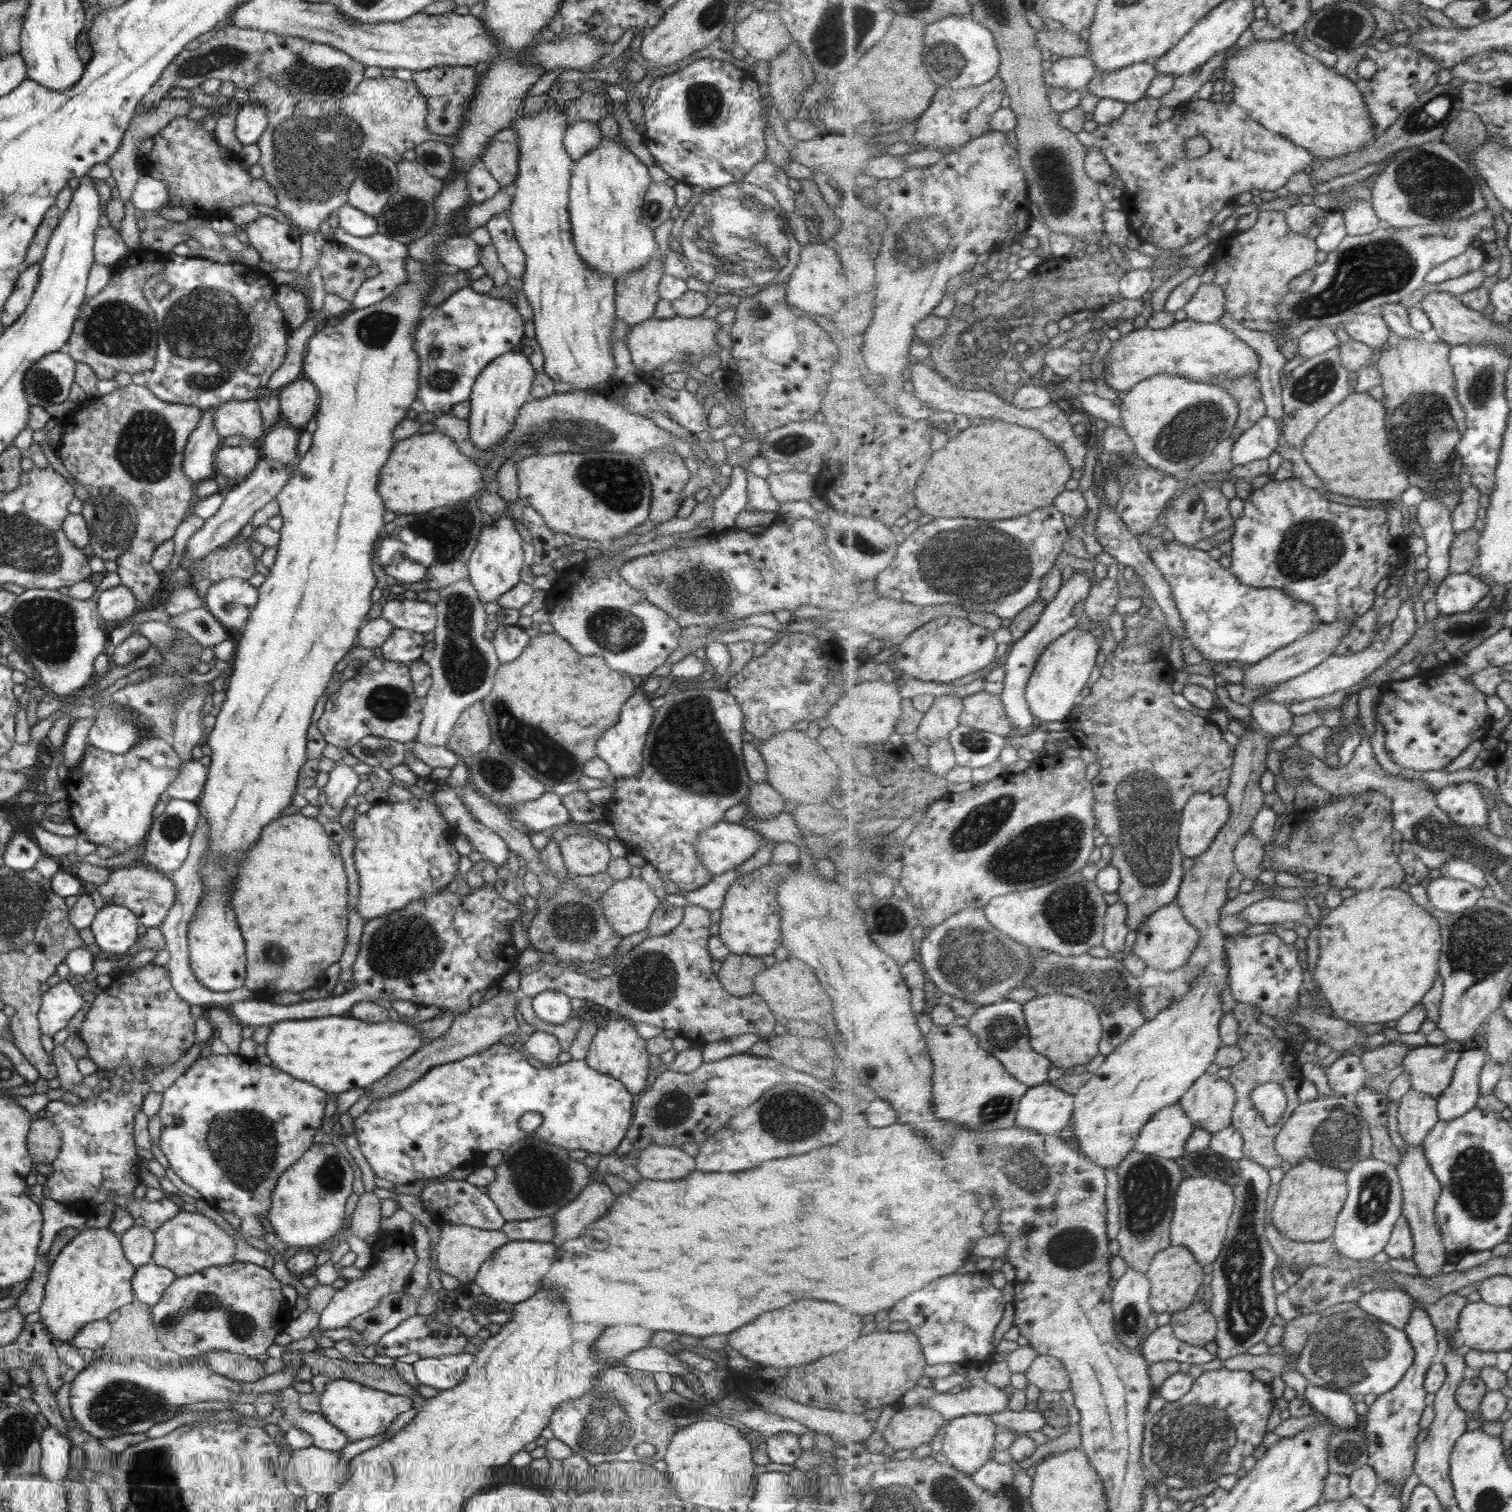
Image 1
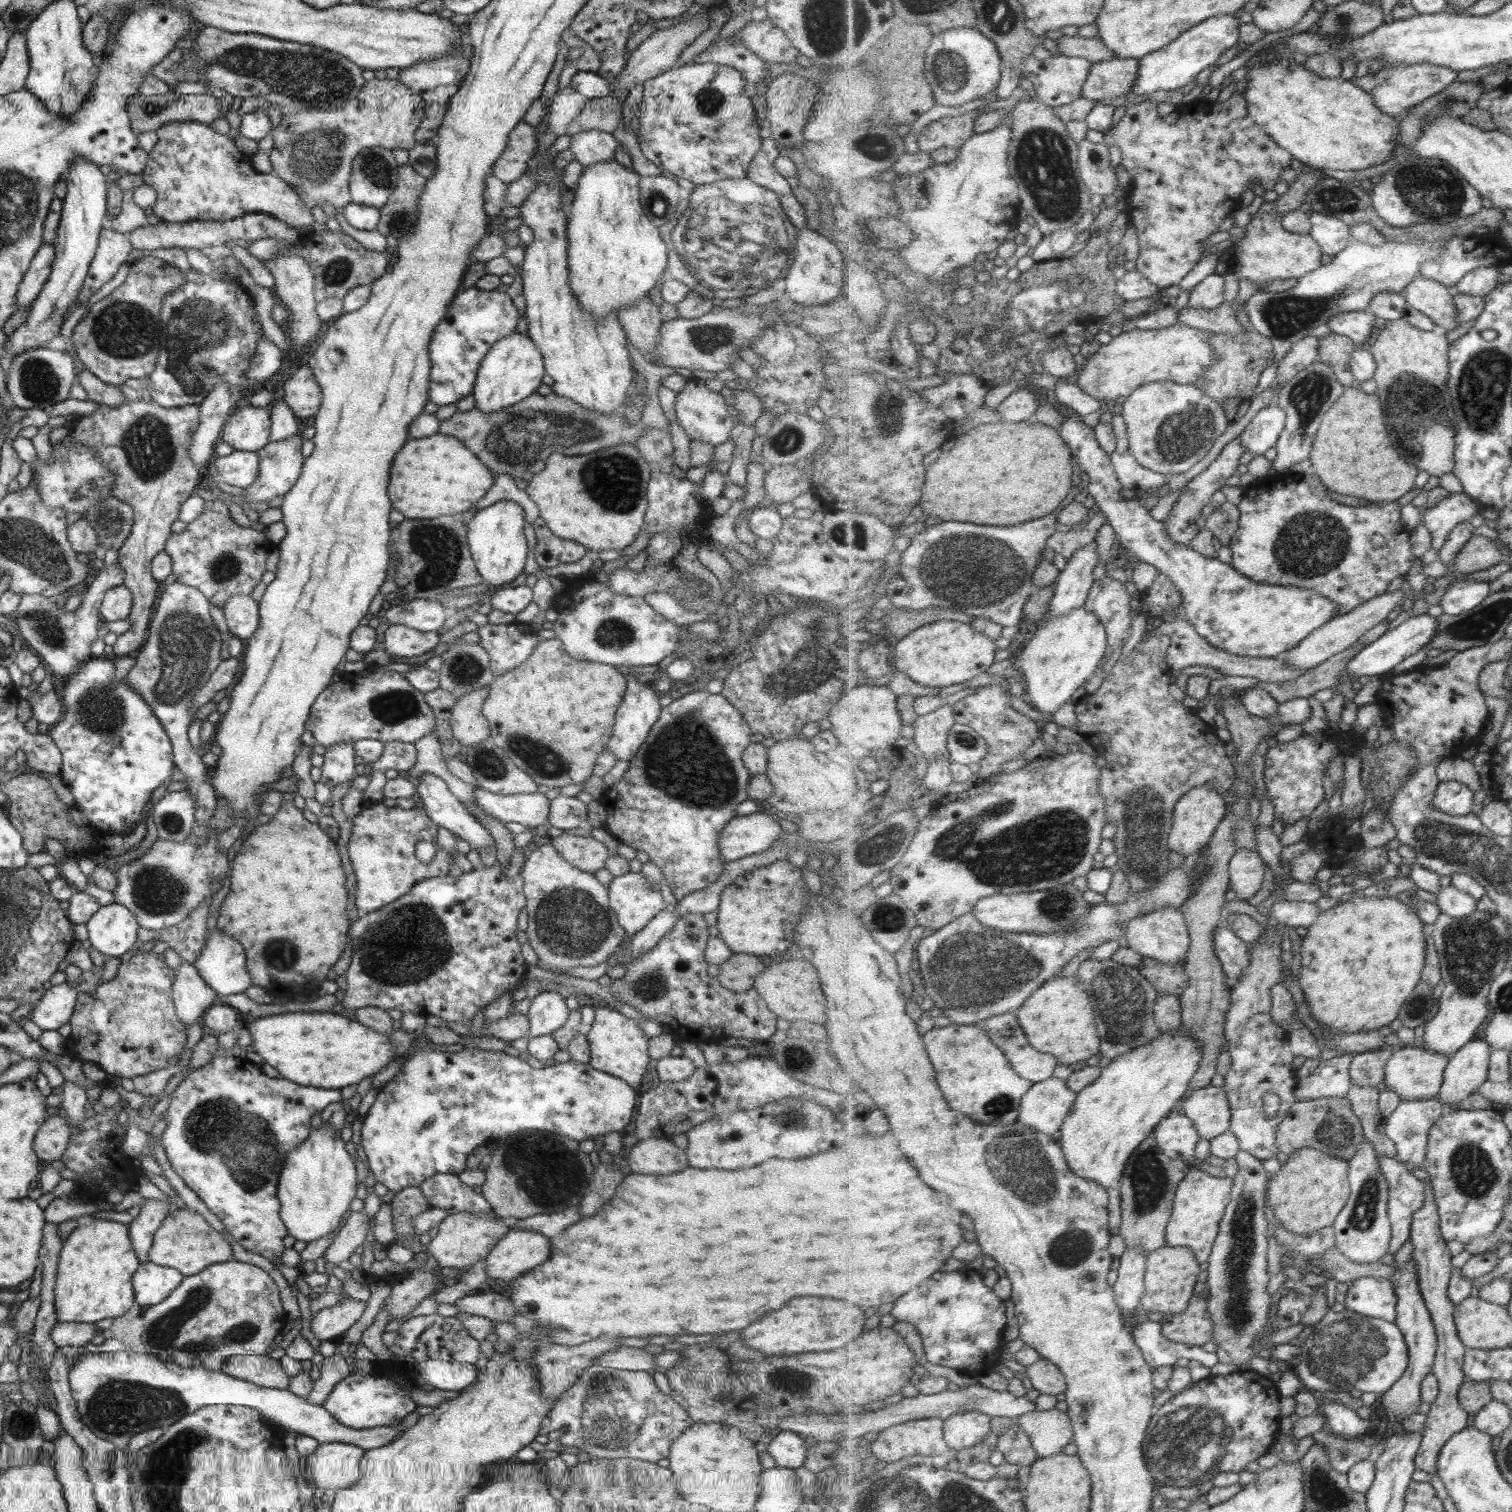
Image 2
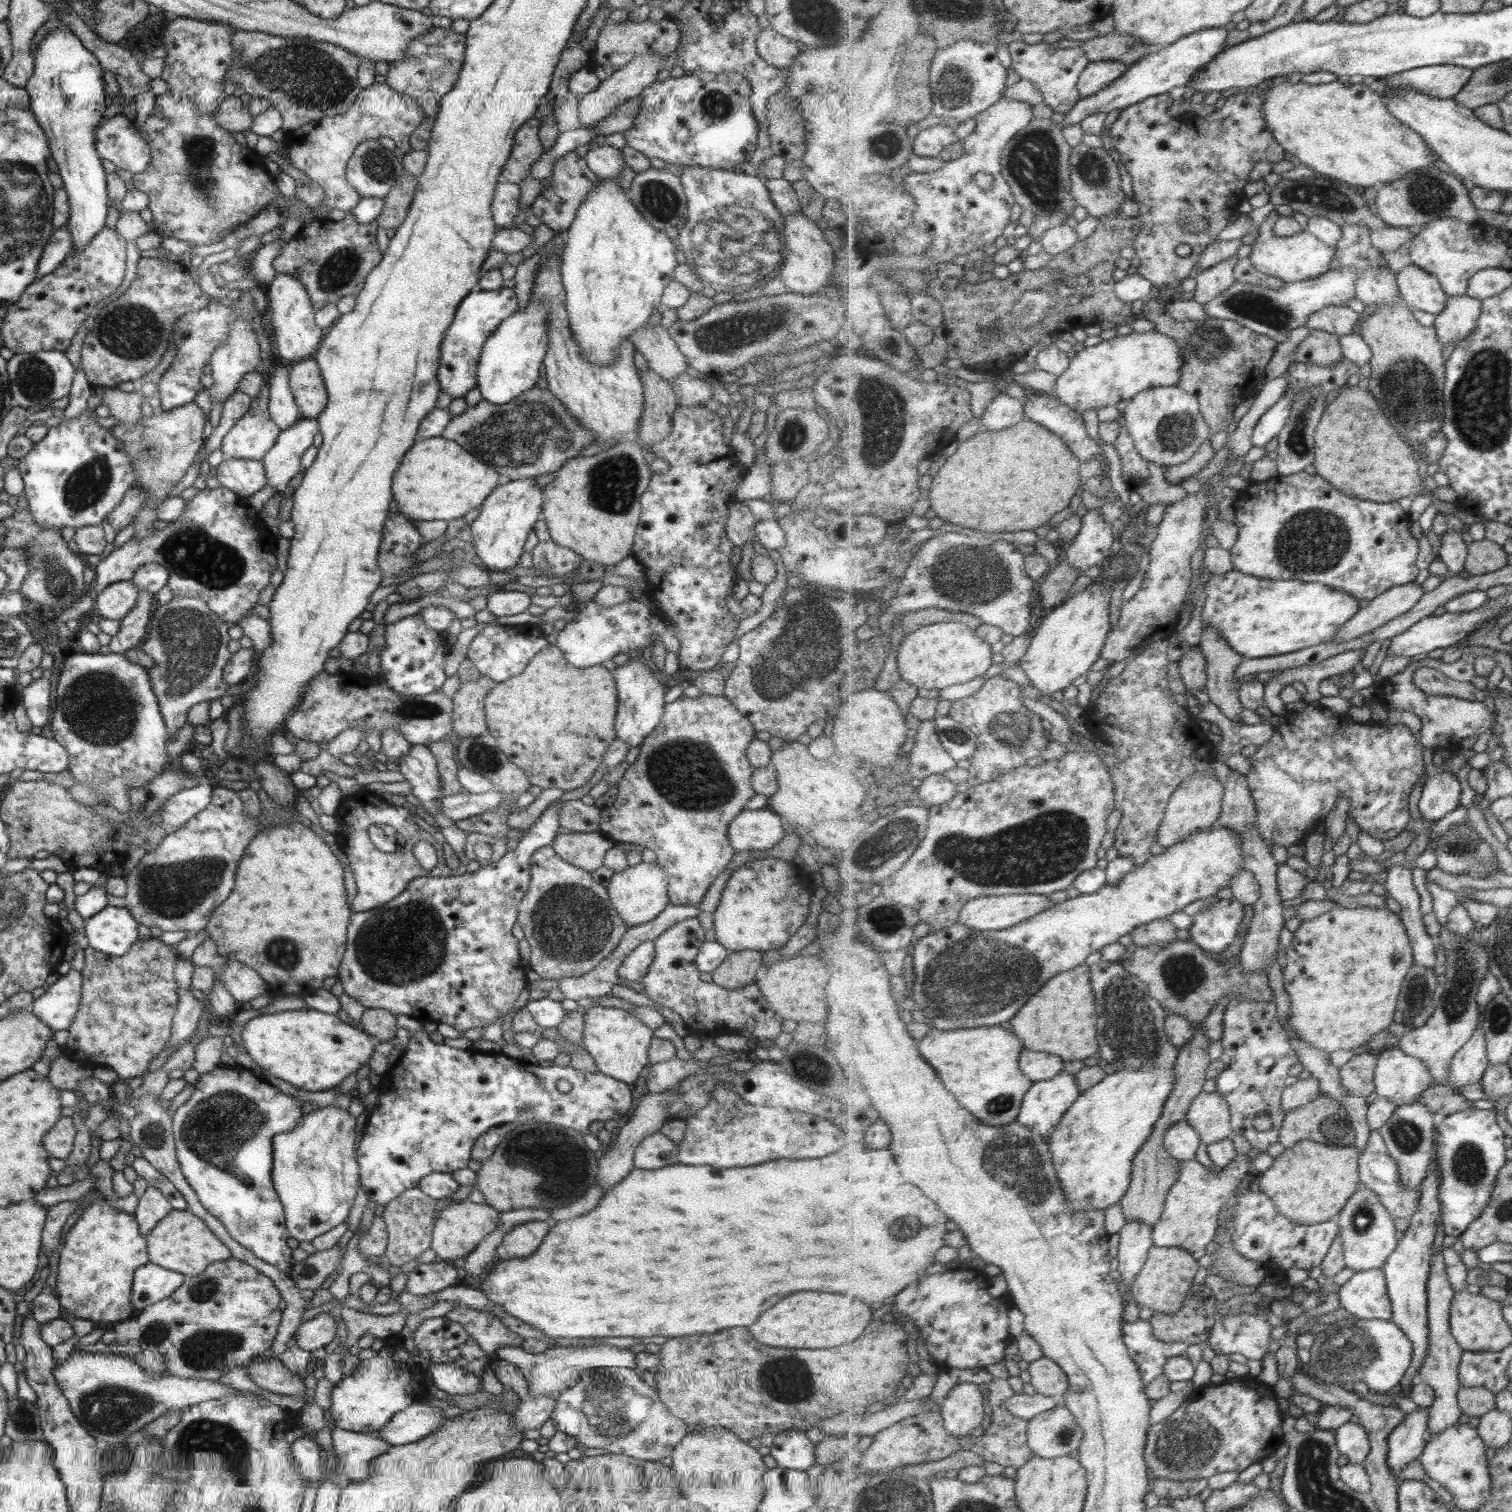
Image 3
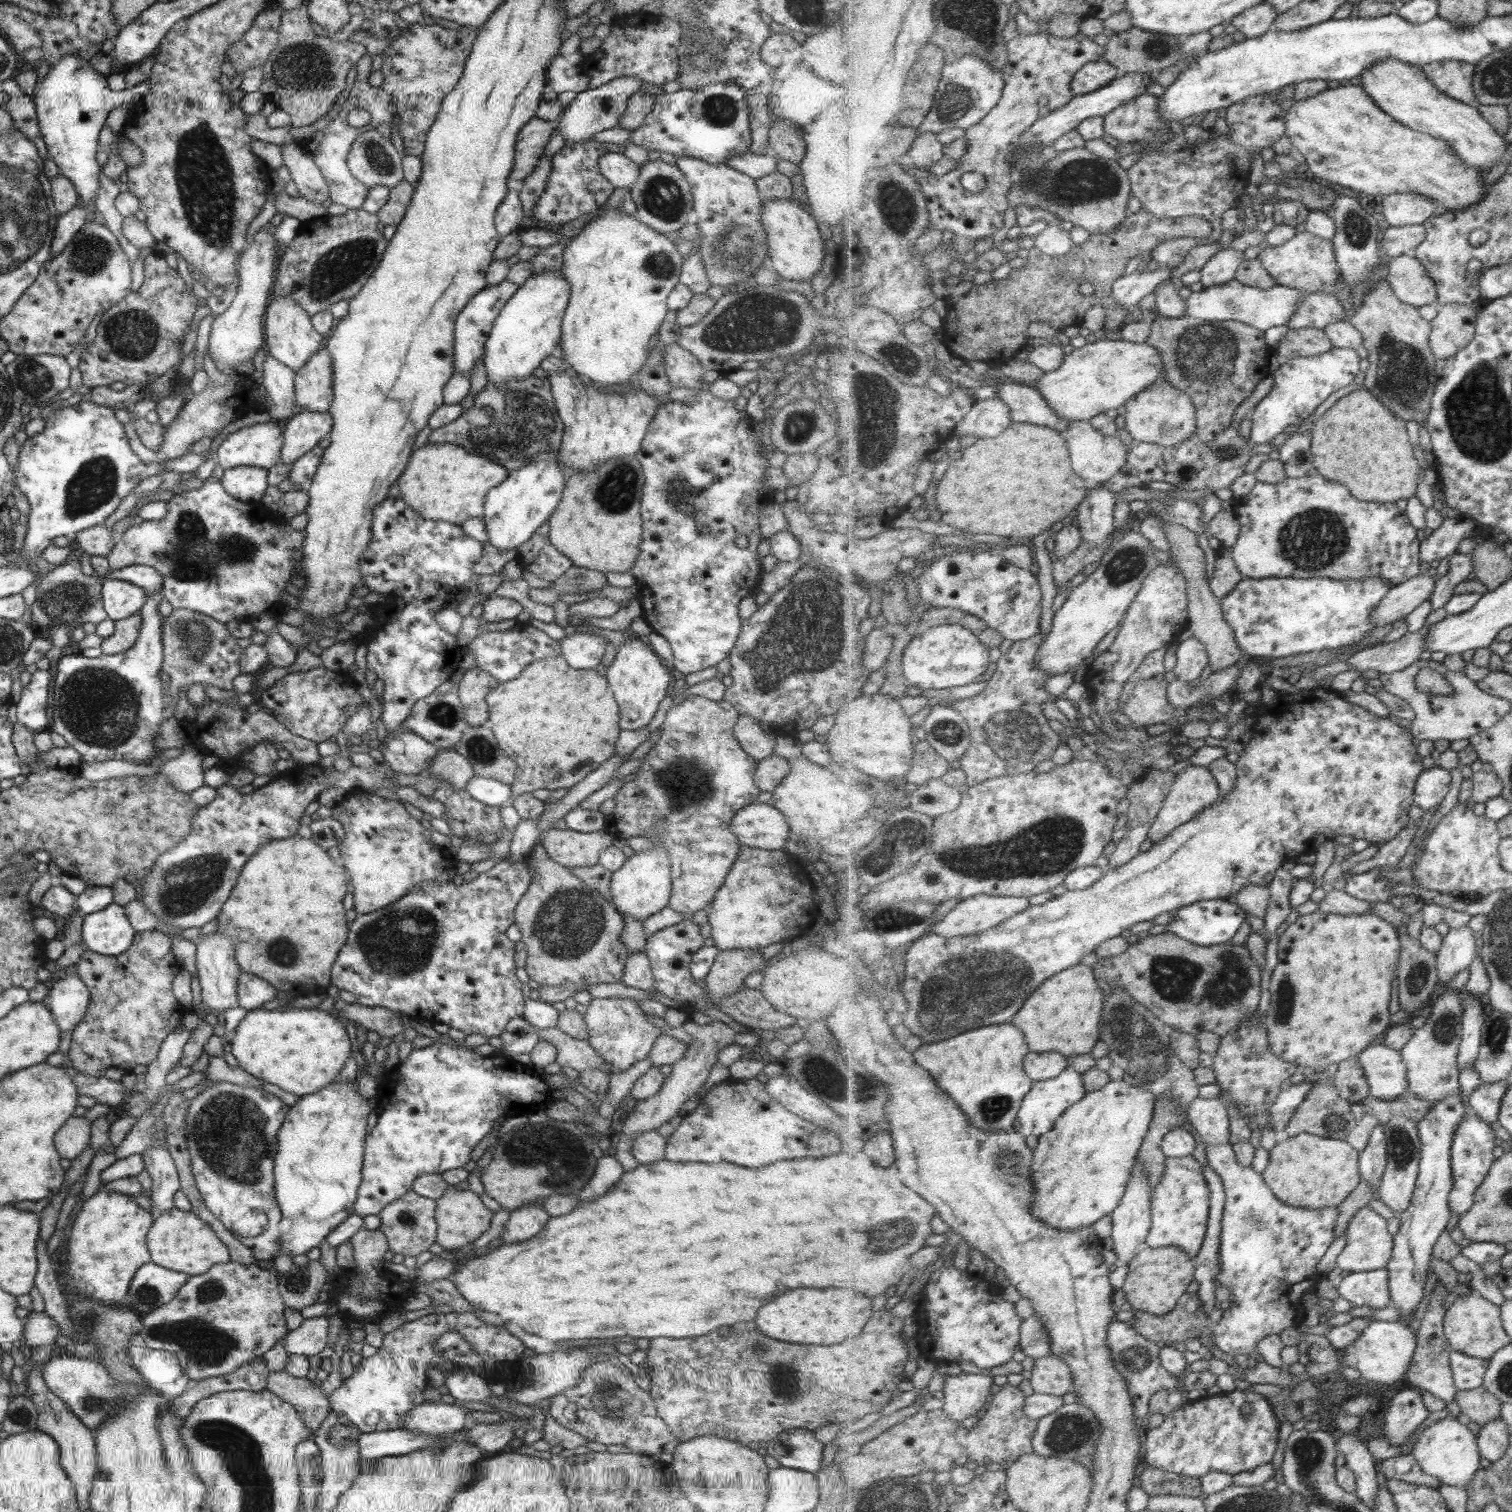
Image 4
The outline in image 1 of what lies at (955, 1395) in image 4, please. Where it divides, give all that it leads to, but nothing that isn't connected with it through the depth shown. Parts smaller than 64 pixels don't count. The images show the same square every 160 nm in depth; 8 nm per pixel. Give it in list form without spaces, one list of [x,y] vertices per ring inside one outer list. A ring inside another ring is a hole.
[[[968,1414],[954,1418],[945,1426],[941,1452],[947,1458],[948,1463],[955,1467],[955,1470],[973,1476],[987,1462],[993,1461],[995,1452],[991,1448],[995,1444],[995,1434],[997,1434],[998,1430],[999,1427],[989,1415]]]

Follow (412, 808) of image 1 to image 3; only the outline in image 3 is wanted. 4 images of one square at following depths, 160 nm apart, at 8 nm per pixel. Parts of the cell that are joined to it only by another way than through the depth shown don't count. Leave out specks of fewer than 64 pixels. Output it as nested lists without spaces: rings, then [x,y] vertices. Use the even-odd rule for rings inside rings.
[[[358,791],[347,800],[346,805],[337,811],[336,817],[342,825],[339,840],[343,840],[343,852],[349,860],[349,868],[353,872],[353,880],[355,880],[355,886],[357,886],[357,894],[351,902],[351,910],[355,910],[355,912],[371,910],[371,908],[377,908],[379,904],[385,904],[385,902],[403,892],[408,882],[414,878],[423,875],[445,877],[454,873],[445,865],[441,843],[435,841],[429,833],[423,831],[415,823],[412,811],[408,806],[396,807],[387,803],[377,794]],[[373,823],[382,823],[391,826],[392,829],[394,828],[405,839],[403,846],[392,853],[384,853],[376,849],[367,836],[367,827]],[[419,840],[428,842],[437,853],[436,865],[431,870],[421,868],[421,865],[413,856],[413,845]]]

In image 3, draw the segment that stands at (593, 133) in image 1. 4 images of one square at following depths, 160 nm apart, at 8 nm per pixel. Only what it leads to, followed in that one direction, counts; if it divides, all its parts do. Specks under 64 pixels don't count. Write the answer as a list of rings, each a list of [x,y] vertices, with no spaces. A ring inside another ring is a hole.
[[[611,145],[591,146],[583,158],[589,171],[599,179],[616,180],[625,166],[621,151]]]

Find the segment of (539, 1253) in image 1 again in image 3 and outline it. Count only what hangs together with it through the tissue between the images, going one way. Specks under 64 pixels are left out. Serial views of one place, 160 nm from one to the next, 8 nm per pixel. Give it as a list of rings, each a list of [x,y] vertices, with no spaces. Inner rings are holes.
[[[536,1220],[515,1225],[500,1240],[496,1248],[497,1260],[505,1262],[509,1258],[521,1258],[531,1254],[539,1246],[549,1227],[545,1221]]]

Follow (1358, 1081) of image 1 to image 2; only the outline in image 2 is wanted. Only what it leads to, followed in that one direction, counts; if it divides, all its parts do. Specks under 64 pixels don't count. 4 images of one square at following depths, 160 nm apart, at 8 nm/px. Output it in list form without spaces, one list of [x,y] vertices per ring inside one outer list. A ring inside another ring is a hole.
[[[1355,1053],[1319,1062],[1312,1075],[1299,1080],[1294,1093],[1299,1102],[1320,1098],[1345,1098],[1353,1086],[1350,1069]]]

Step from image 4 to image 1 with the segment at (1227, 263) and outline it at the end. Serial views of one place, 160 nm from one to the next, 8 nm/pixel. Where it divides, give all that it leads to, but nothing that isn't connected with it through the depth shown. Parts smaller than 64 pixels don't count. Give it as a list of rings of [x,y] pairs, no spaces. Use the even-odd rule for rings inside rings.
[[[1215,282],[1203,283],[1184,311],[1197,322],[1217,323],[1226,314],[1226,291]]]

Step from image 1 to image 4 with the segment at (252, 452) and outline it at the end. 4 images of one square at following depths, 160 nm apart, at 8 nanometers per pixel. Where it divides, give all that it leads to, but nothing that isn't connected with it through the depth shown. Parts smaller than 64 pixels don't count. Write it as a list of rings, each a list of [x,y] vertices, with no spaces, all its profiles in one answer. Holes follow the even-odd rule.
[[[236,466],[224,470],[219,482],[223,490],[240,502],[260,501],[267,488],[267,470],[257,466]]]

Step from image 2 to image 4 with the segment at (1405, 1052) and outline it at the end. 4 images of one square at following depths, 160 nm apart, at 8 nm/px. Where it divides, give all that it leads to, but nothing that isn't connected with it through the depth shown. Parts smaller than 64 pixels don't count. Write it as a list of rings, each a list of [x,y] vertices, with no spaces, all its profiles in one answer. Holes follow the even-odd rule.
[[[1379,1040],[1359,1054],[1369,1086],[1370,1094],[1382,1099],[1399,1098],[1409,1089],[1407,1064],[1402,1051],[1385,1040]]]

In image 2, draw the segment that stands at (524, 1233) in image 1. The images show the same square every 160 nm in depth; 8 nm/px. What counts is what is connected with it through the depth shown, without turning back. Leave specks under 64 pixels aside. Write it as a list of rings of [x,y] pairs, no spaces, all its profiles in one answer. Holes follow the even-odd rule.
[[[578,1205],[567,1206],[553,1214],[534,1214],[527,1218],[508,1221],[508,1226],[511,1229],[532,1230],[549,1238],[561,1233],[565,1226],[575,1224],[581,1218],[579,1210]]]

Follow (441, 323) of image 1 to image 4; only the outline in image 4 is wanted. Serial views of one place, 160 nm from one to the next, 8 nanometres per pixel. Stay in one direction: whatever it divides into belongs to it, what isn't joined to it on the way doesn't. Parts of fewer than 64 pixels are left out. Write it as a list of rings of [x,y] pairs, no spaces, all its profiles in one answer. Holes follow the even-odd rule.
[[[502,280],[499,284],[486,285],[483,287],[483,290],[475,293],[475,296],[467,302],[467,305],[457,315],[457,318],[454,322],[454,343],[453,343],[453,356],[452,356],[452,365],[454,372],[458,372],[464,375],[469,376],[469,370],[471,370],[475,364],[477,358],[481,357],[484,351],[484,344],[487,340],[489,331],[492,327],[492,322],[495,320],[495,317],[501,311],[501,308],[505,306],[508,298],[511,298],[511,295],[517,290],[518,285],[511,283],[506,280]]]

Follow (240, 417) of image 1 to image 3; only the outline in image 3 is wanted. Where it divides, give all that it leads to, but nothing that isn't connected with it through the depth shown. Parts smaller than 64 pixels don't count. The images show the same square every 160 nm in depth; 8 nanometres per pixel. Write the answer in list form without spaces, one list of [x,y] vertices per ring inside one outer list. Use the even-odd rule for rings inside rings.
[[[263,377],[263,388],[252,400],[250,410],[222,438],[220,450],[225,459],[261,460],[275,444],[280,428],[270,419],[267,377]]]

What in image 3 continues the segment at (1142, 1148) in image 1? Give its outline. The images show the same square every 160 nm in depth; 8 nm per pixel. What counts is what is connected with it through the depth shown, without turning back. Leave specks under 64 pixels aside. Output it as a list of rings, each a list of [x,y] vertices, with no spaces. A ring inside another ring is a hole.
[[[1187,1120],[1180,1121],[1171,1127],[1164,1140],[1165,1148],[1171,1156],[1185,1162],[1196,1160],[1202,1143],[1201,1136]]]

